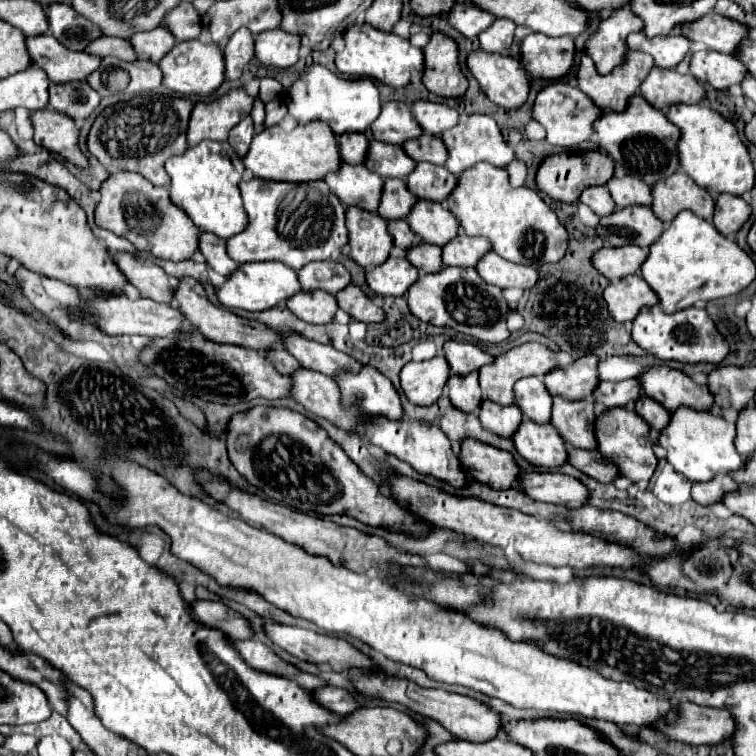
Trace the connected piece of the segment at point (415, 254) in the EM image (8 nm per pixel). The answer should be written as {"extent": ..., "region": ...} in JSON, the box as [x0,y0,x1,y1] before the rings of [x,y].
{"extent":[404,242,442,274],"region":[[[416,242],[416,246],[404,250],[404,256],[410,264],[414,264],[418,268],[420,274],[438,272],[442,268],[440,246],[434,246],[434,244],[428,244],[428,242]]]}

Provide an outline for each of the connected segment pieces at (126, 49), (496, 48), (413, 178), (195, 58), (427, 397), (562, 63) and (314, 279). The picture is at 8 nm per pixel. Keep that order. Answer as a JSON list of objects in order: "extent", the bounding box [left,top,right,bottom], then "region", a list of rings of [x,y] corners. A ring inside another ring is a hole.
[{"extent":[84,36,136,60],"region":[[[100,36],[94,42],[90,42],[84,52],[94,54],[94,56],[114,56],[118,60],[136,60],[136,54],[132,52],[132,46],[128,44],[128,40],[120,40],[120,38],[112,38],[112,36]]]},{"extent":[478,18,516,52],"region":[[[496,18],[484,32],[478,34],[480,46],[486,52],[504,52],[510,48],[516,24],[506,18]]]},{"extent":[406,162,456,202],"region":[[[418,162],[416,168],[408,174],[406,184],[414,196],[442,202],[446,200],[448,192],[452,192],[452,188],[456,186],[456,176],[444,166]]]},{"extent":[158,40,224,96],"region":[[[186,40],[178,42],[168,56],[164,56],[158,62],[164,78],[162,86],[178,92],[180,96],[208,96],[212,90],[216,90],[224,82],[224,60],[222,50],[212,42],[200,42],[200,40]]]},{"extent":[400,354,448,406],"region":[[[438,354],[430,360],[404,364],[400,370],[400,386],[412,404],[430,406],[440,398],[448,376],[448,362],[442,354]]]},{"extent":[520,32,574,78],"region":[[[532,32],[520,42],[520,60],[534,78],[562,78],[574,62],[574,40],[570,36],[550,38]]]},{"extent":[298,262,350,294],"region":[[[308,262],[298,272],[298,280],[302,290],[314,292],[324,290],[330,294],[336,294],[340,288],[346,288],[350,284],[350,272],[338,264],[338,262]]]}]

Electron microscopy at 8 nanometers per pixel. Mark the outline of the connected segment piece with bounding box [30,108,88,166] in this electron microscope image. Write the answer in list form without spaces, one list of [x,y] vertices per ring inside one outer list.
[[[50,108],[30,112],[30,122],[34,128],[34,142],[50,152],[64,156],[76,166],[86,166],[88,160],[78,148],[78,126],[72,118],[58,114]]]

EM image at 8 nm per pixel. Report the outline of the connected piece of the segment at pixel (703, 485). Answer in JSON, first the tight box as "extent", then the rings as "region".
{"extent":[692,474,738,504],"region":[[[716,474],[706,482],[692,482],[692,500],[698,504],[720,502],[726,492],[736,490],[738,484],[728,474]]]}

